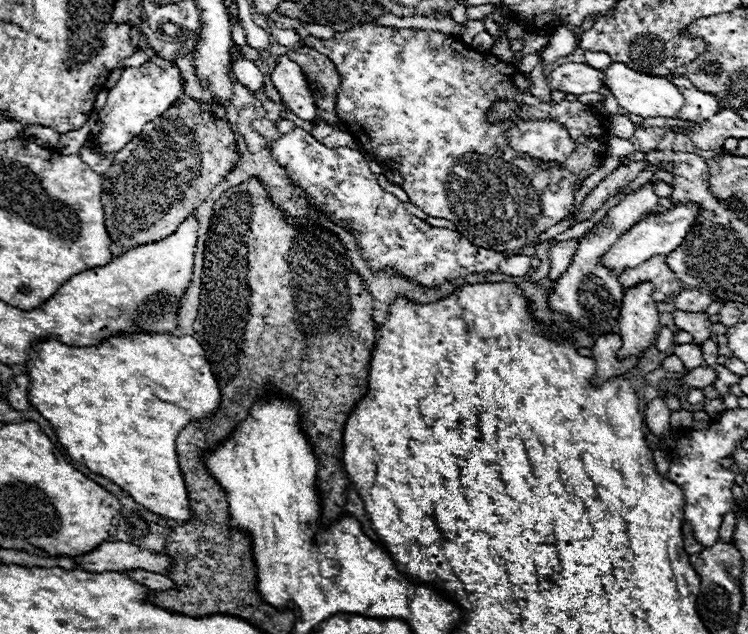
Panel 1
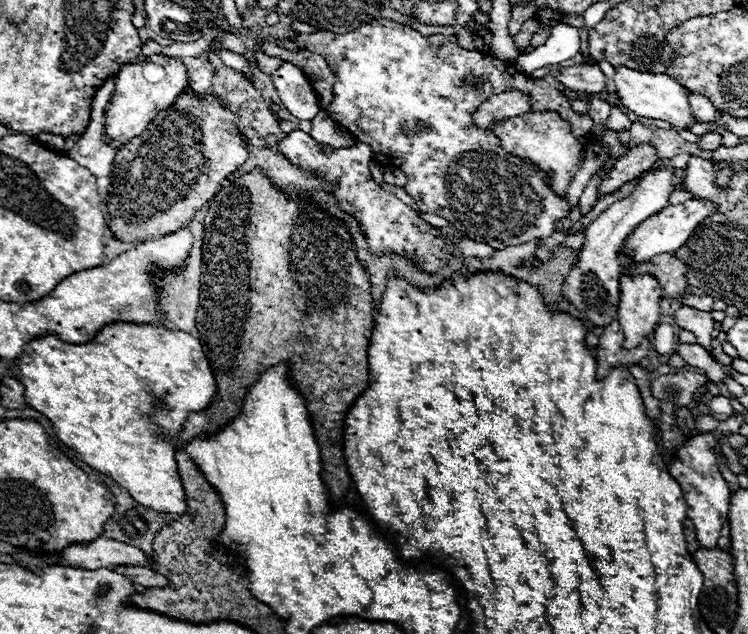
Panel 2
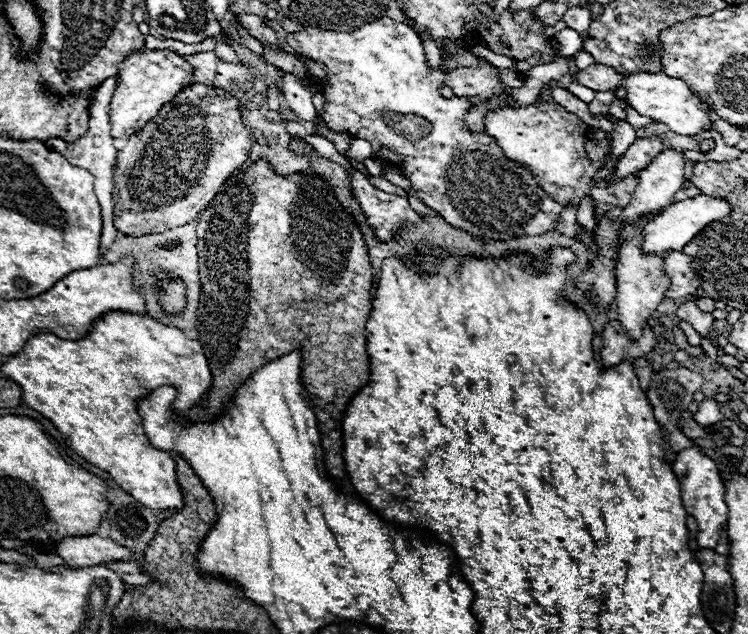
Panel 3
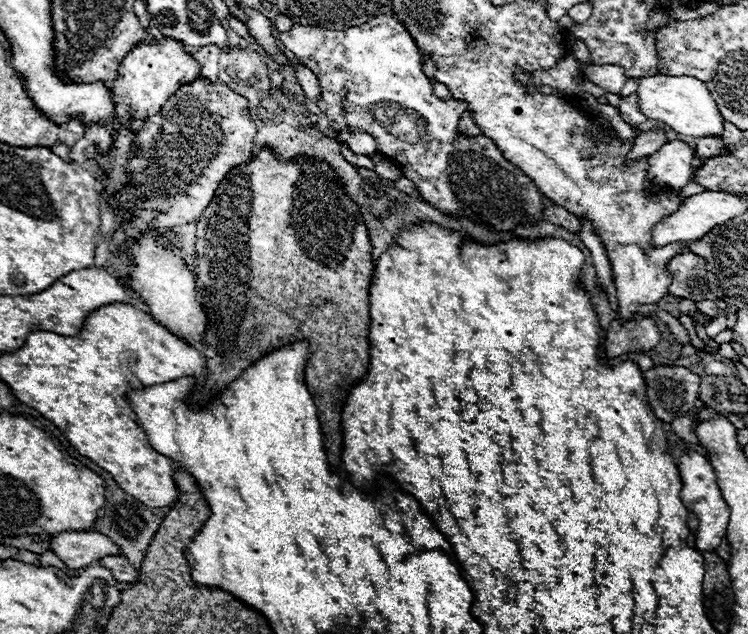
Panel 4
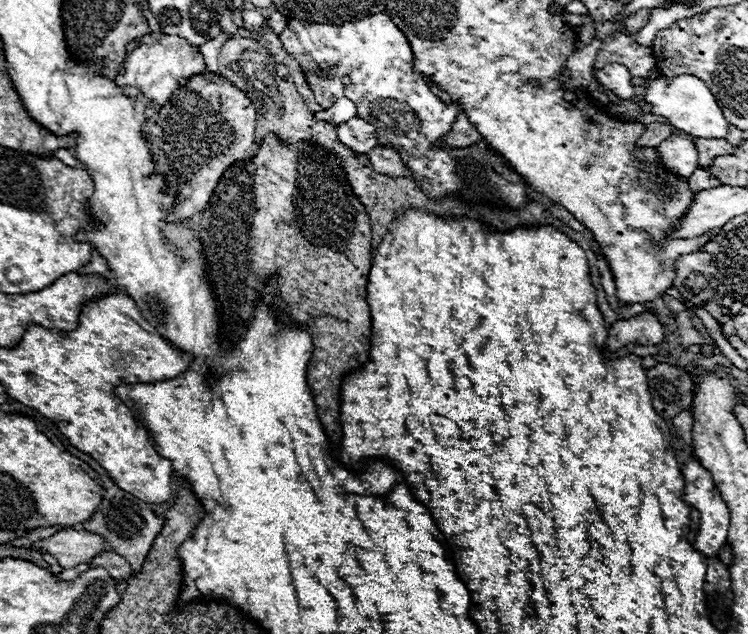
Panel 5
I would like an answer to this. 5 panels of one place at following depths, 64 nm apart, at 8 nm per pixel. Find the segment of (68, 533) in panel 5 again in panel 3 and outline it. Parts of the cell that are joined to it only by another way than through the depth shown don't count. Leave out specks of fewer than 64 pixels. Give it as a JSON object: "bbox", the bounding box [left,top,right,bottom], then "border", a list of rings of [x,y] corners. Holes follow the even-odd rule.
{"bbox":[54,534,132,568],"border":[[[98,534],[66,536],[60,540],[60,544],[54,546],[54,550],[70,568],[98,566],[106,560],[130,560],[132,556],[128,548]]]}

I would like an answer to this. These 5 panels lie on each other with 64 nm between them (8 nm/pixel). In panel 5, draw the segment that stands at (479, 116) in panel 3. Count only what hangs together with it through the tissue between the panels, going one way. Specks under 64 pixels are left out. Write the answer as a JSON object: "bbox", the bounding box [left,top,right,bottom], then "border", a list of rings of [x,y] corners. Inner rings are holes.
{"bbox":[440,112,482,148],"border":[[[460,112],[456,116],[456,122],[452,126],[452,132],[448,132],[440,144],[444,148],[466,148],[476,144],[476,140],[482,140],[482,136],[478,134],[478,130],[468,122],[468,116],[464,112]]]}

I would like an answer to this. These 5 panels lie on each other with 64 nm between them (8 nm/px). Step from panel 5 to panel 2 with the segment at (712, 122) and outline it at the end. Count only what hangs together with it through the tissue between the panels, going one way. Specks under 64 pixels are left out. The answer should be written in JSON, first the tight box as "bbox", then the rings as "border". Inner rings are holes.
{"bbox":[614,66,696,130],"border":[[[620,66],[614,72],[614,84],[616,84],[616,92],[618,92],[622,106],[626,106],[628,110],[632,110],[634,114],[638,114],[642,118],[664,120],[680,130],[690,130],[690,126],[696,122],[696,116],[692,114],[690,104],[688,104],[688,90],[666,74],[634,72],[630,68]]]}

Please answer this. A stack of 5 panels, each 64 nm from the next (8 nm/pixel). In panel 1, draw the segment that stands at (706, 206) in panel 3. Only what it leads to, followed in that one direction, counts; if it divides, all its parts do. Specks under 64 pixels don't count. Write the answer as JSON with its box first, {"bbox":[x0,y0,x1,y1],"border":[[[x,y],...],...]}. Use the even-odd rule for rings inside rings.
{"bbox":[602,204,700,270],"border":[[[680,204],[674,208],[668,208],[664,212],[660,212],[658,216],[650,216],[646,220],[642,220],[640,224],[636,224],[636,228],[630,228],[628,234],[624,234],[612,248],[610,252],[604,254],[602,264],[616,268],[616,270],[626,270],[626,268],[634,268],[640,266],[642,262],[650,260],[652,256],[658,254],[670,254],[674,252],[686,238],[686,234],[690,232],[694,220],[700,214],[700,206],[698,204]]]}

